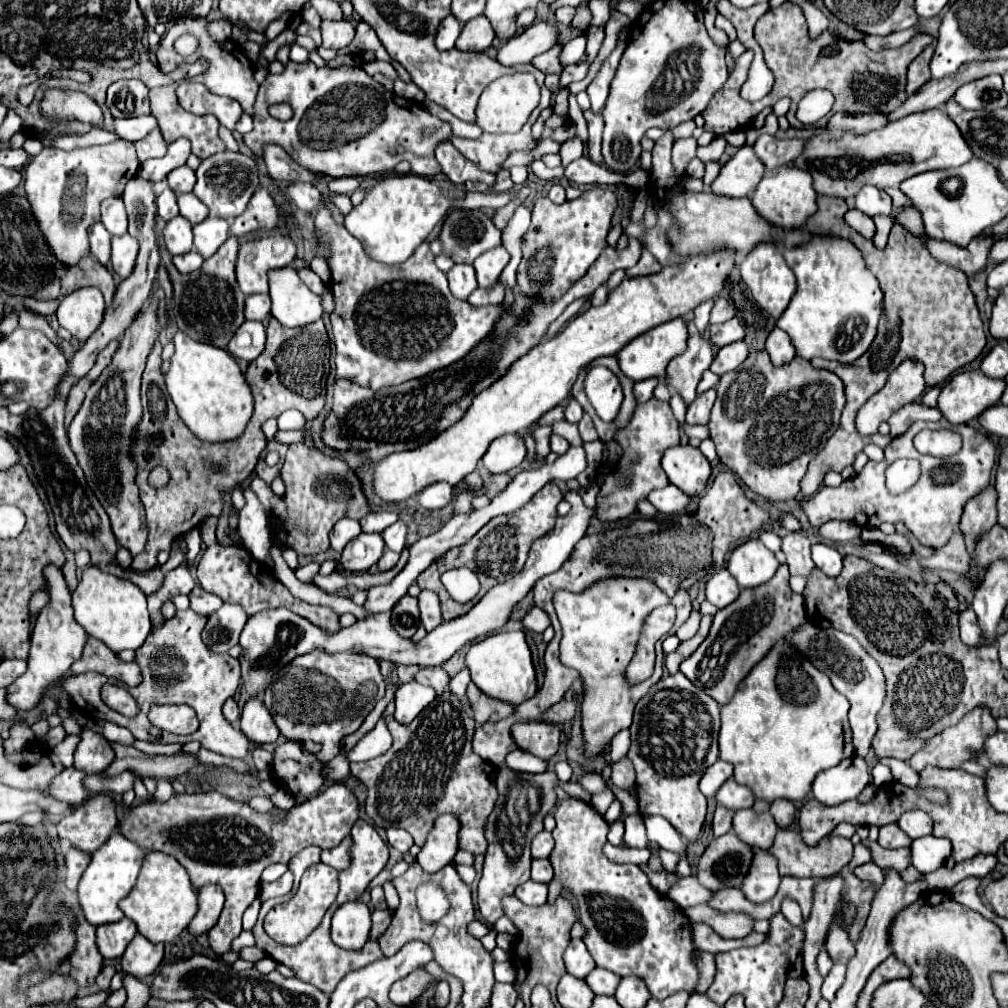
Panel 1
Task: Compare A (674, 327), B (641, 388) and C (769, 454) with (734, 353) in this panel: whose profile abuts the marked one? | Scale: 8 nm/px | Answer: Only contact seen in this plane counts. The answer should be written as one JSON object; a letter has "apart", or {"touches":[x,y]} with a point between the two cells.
{"A":"apart","B":"apart","C":{"touches":[735,368]}}

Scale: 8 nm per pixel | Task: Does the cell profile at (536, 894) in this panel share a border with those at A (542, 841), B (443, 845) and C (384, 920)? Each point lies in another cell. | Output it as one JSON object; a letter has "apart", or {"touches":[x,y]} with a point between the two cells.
{"A":"apart","B":"apart","C":"apart"}

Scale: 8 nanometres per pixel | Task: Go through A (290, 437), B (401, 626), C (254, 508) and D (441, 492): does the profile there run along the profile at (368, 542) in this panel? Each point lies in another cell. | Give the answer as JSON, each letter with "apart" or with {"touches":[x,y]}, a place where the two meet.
{"A":"apart","B":"apart","C":"apart","D":"apart"}

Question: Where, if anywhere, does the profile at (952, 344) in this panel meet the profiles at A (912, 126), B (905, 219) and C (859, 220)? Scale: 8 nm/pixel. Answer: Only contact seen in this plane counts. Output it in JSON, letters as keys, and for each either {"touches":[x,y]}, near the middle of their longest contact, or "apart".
{"A":{"touches":[831,196]},"B":{"touches":[909,230]},"C":{"touches":[852,227]}}

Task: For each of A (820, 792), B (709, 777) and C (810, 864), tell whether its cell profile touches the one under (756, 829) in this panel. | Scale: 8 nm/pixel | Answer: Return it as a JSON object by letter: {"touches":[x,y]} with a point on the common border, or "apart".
{"A":"apart","B":"apart","C":{"touches":[773,839]}}

